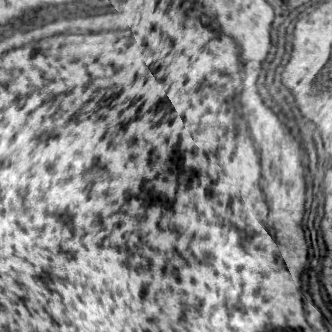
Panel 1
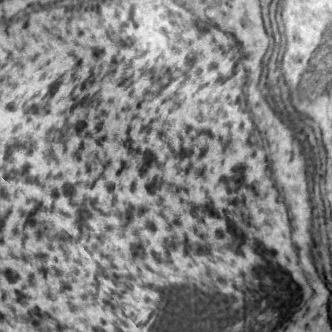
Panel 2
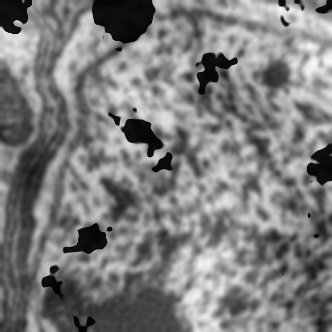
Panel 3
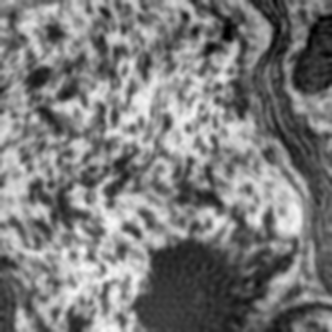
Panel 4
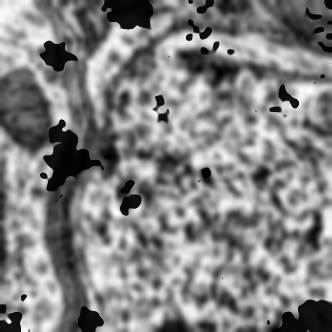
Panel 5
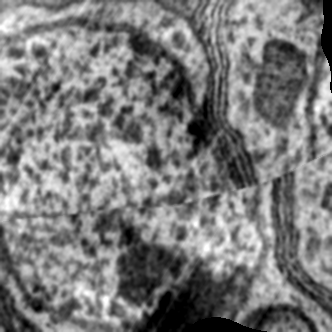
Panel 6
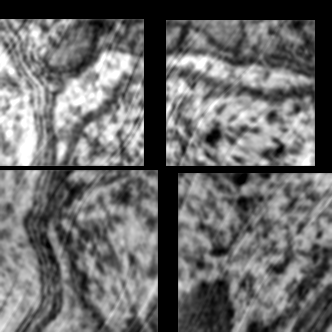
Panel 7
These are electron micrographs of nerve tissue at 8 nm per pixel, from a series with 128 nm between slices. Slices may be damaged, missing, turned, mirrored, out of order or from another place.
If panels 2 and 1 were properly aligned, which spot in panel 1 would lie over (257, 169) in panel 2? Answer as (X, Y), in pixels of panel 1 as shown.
(250, 191)

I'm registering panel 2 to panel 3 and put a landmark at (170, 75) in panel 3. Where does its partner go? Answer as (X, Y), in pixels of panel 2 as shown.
(152, 56)

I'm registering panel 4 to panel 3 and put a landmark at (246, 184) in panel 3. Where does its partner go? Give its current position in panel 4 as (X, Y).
(92, 151)

